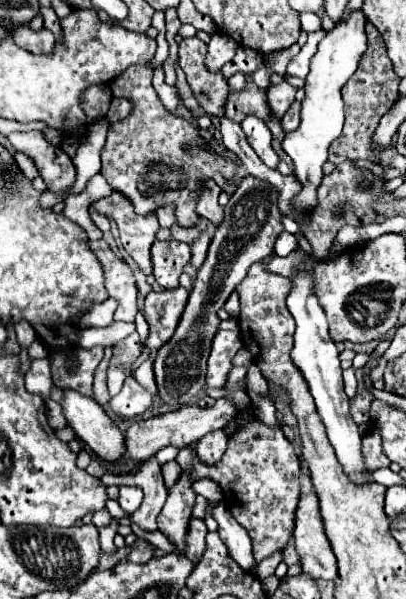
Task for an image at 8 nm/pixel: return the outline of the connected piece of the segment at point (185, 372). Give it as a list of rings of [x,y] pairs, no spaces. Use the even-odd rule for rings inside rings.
[[[252,175],[240,181],[240,187],[224,207],[224,213],[226,219],[216,229],[216,235],[210,241],[206,261],[200,267],[198,277],[194,279],[194,289],[190,291],[188,305],[176,327],[176,333],[166,345],[158,349],[154,359],[154,377],[158,385],[158,395],[164,403],[170,405],[180,405],[204,389],[206,361],[210,355],[212,339],[220,325],[216,313],[224,307],[226,299],[236,289],[236,285],[246,277],[250,265],[264,261],[268,255],[272,255],[274,241],[284,231],[282,225],[284,215],[278,207],[278,191],[262,179],[254,179]]]

